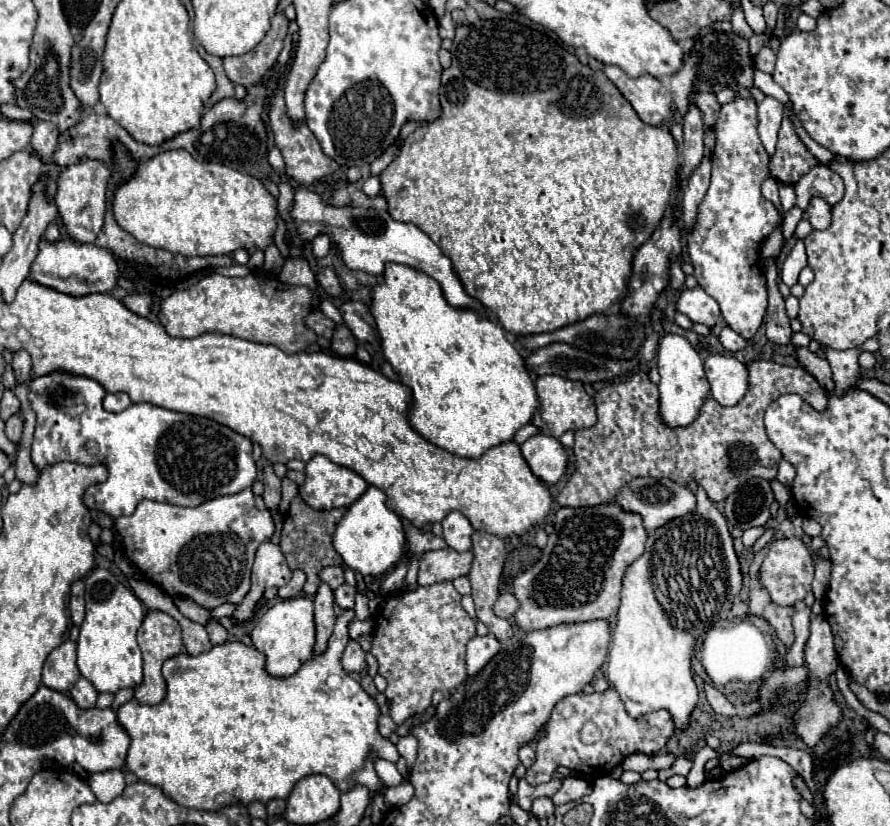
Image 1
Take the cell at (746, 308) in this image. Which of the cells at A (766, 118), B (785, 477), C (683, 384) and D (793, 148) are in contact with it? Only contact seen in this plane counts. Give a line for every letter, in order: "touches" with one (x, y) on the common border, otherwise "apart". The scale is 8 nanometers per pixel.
A: touches (758, 132)
B: apart
C: apart
D: touches (768, 166)

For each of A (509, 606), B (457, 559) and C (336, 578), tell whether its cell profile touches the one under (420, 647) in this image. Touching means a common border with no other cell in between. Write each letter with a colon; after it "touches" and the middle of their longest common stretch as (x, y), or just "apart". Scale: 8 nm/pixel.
A: apart
B: touches (434, 584)
C: apart

